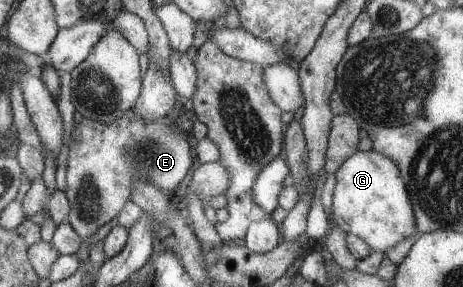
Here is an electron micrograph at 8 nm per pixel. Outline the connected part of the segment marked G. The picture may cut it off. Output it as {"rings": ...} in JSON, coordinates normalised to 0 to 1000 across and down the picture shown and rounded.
{"rings":[[[801,519],[767,526],[737,568],[721,617],[717,767],[737,808],[773,822],[803,875],[823,885],[862,850],[870,829],[903,812],[875,638],[842,551]]]}

